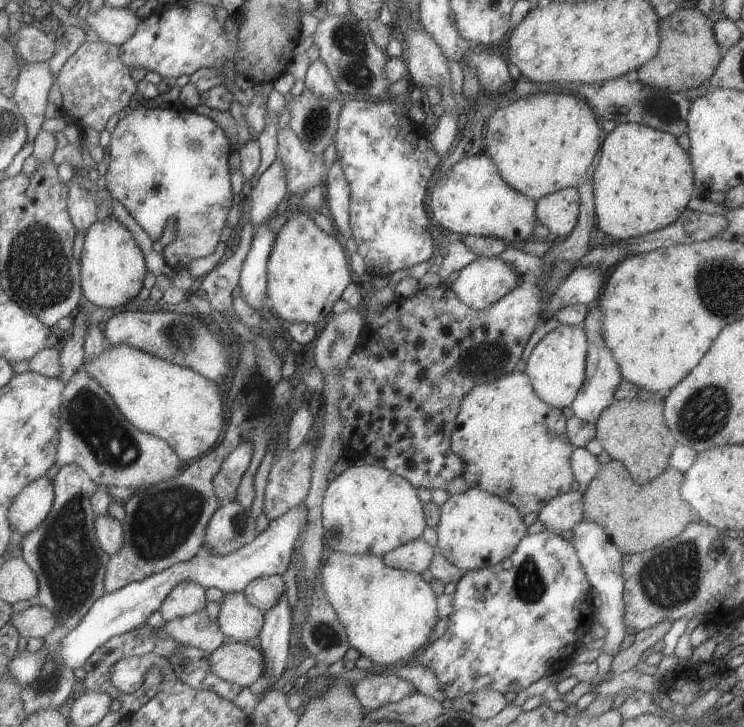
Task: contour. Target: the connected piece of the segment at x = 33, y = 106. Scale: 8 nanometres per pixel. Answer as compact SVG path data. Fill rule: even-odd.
M47 61L26 63L19 69L11 97L25 122L27 140L31 140L43 124L43 110L47 104L47 92L51 88L53 79L54 75L49 71Z

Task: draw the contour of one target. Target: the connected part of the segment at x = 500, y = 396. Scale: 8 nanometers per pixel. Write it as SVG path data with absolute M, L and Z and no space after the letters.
M519 371L509 372L493 382L473 386L461 400L450 436L451 452L463 462L462 477L468 488L478 488L509 502L524 517L536 513L554 496L579 491L573 478L569 459L574 446L566 432L566 418L560 409L545 404L533 390L528 376Z

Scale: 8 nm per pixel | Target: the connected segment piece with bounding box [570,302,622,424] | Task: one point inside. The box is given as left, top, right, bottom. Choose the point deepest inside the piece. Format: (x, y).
(601, 376)

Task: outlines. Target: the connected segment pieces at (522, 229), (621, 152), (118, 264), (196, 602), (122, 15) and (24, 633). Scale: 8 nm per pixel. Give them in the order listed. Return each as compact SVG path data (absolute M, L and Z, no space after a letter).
M479 152L453 164L435 180L429 194L428 210L437 226L455 234L503 240L508 246L534 239L536 202L513 190L499 176L491 157Z
M619 123L601 142L601 154L592 174L594 214L601 232L623 241L639 234L661 230L673 224L695 190L694 174L689 155L671 134L637 123Z
M112 215L97 219L84 232L80 259L81 292L97 308L123 306L135 298L143 286L143 278L147 272L143 252L128 228Z
M179 582L163 599L158 611L164 622L199 612L205 606L205 589L195 582Z
M102 5L95 14L86 14L85 24L100 41L121 46L135 34L139 18L131 10Z
M33 605L21 612L12 612L9 622L22 638L42 638L55 628L55 616L47 608Z

